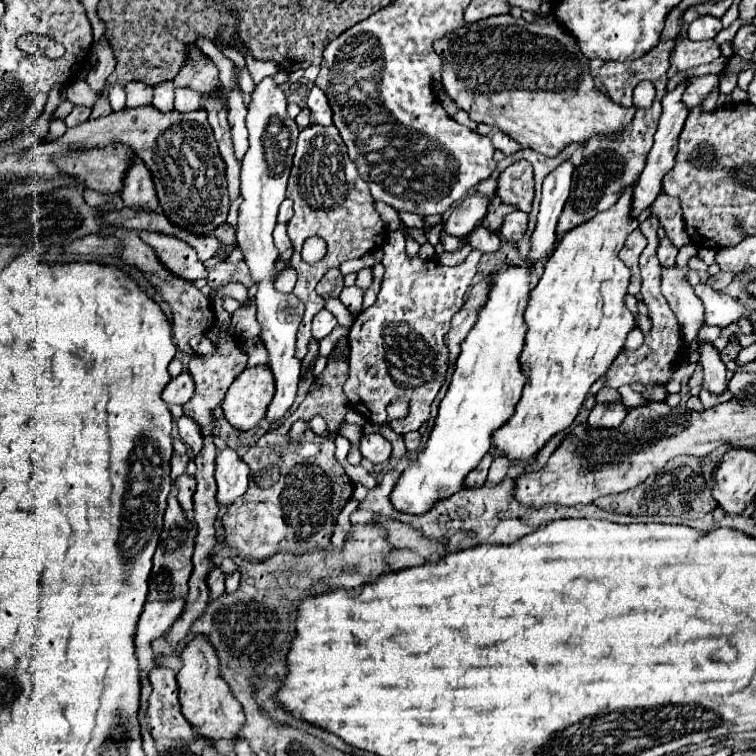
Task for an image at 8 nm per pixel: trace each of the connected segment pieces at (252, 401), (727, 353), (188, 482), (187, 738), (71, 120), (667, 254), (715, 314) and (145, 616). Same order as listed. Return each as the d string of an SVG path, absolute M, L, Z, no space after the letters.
M246 368L226 392L222 414L238 432L254 428L264 416L274 396L274 378L270 368Z
M732 336L732 344L728 344L724 350L720 350L720 358L722 358L724 362L730 362L730 360L734 360L734 358L738 356L738 352L740 352L738 338L736 338L736 336Z
M182 474L176 480L176 490L178 490L178 502L182 504L182 508L184 510L194 510L192 496L194 496L194 490L196 490L196 478L188 476L188 474Z
M156 666L150 670L150 684L152 696L146 718L158 752L166 754L166 750L178 750L178 746L190 746L194 742L194 732L186 718L182 718L174 672Z
M74 106L74 110L64 118L66 126L72 128L72 126L78 126L82 122L86 122L90 118L90 108L84 108L84 106Z
M662 238L660 240L660 244L658 244L658 260L660 260L660 264L664 266L664 268L672 268L676 262L676 254L678 254L678 250L676 250L676 246L670 242L670 238Z
M700 282L694 292L698 294L698 298L704 304L704 314L706 314L706 326L720 326L726 328L742 318L752 322L752 312L742 306L740 302L736 302L732 296L722 294L712 290L708 284Z
M174 598L174 600L156 600L156 602L146 602L144 604L144 612L140 616L138 622L138 630L136 630L136 644L148 644L152 640L156 640L158 636L162 636L164 632L168 632L168 628L172 626L172 622L176 618L180 618L182 610L184 610L186 598Z

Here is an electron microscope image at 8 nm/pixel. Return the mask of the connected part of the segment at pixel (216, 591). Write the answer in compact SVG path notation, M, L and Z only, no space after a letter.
M214 568L208 576L208 586L210 586L210 598L218 598L220 594L224 594L224 578L226 574L222 574L220 568Z

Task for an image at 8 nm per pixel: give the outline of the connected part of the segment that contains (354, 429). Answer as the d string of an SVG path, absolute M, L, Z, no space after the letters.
M343 422L338 430L338 434L346 437L351 444L359 445L363 431L361 426Z

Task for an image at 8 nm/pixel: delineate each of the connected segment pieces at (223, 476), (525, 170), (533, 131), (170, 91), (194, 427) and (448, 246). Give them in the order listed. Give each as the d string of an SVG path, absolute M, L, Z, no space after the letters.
M226 448L216 454L216 482L218 482L218 504L228 506L238 496L242 496L248 488L248 466L242 458L232 450Z
M516 162L508 166L498 176L498 190L500 202L512 204L522 212L530 212L534 200L534 174L530 162Z
M510 14L494 16L482 22L464 24L446 38L434 42L434 50L444 62L442 86L460 110L468 112L474 122L494 126L524 148L532 148L548 158L558 156L570 144L584 144L592 136L616 138L634 118L634 108L614 104L596 88L590 76L590 60L558 24L528 24Z
M170 80L168 82L160 82L158 86L154 86L152 106L156 110L164 110L164 112L174 110L174 84Z
M188 416L178 418L176 424L178 424L178 430L180 430L182 442L186 442L186 446L188 446L188 448L194 452L194 456L196 456L196 454L202 450L202 434L200 434L198 424L196 424L192 418L188 418Z
M440 230L440 244L444 246L444 250L446 250L446 252L454 252L454 250L458 250L458 248L462 246L460 238L450 236L450 234L444 234L442 230Z

